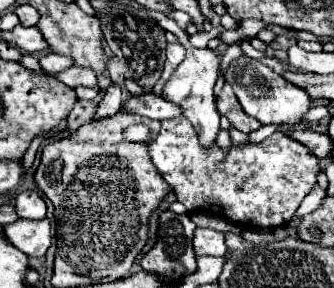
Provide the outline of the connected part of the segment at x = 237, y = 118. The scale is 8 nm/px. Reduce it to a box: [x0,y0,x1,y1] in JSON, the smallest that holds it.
[216,83,258,133]

